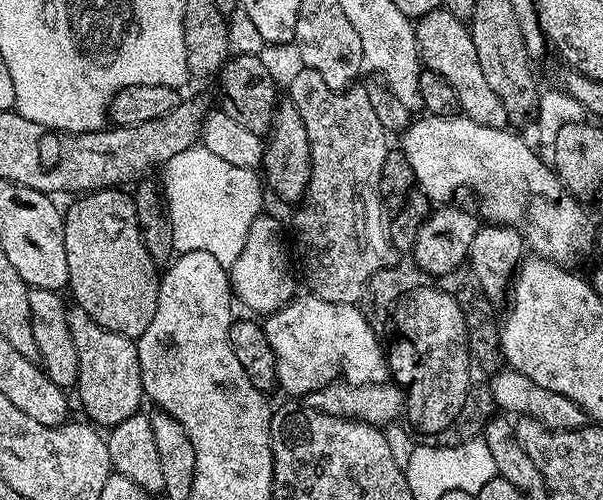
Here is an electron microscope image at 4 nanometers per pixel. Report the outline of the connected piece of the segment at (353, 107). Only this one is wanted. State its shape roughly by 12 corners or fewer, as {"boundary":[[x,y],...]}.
{"boundary":[[298,71],[311,180],[293,214],[312,297],[362,301],[390,261],[391,138],[364,85]]}

